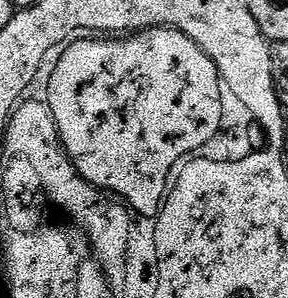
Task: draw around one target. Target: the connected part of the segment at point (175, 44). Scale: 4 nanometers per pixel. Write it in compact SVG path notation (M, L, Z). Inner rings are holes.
M161 27L159 29L142 29L136 32L133 32L131 35L124 35L121 41L80 41L84 39L76 39L71 43L65 44L63 48L59 50L60 58L56 61L56 66L52 69L52 78L48 81L48 94L46 94L46 100L48 102L49 111L52 113L52 118L56 123L56 130L60 136L60 143L64 146L64 151L68 155L68 160L72 162L73 167L78 170L81 175L88 180L91 185L96 186L97 189L101 191L107 191L109 194L115 195L137 218L146 217L145 219L156 219L159 218L158 207L165 202L165 193L167 190L165 188L165 178L168 178L170 171L173 170L173 166L178 166L179 159L181 158L181 153L187 153L189 149L194 149L196 145L201 145L204 141L208 140L208 137L211 137L213 133L213 128L217 125L219 107L218 107L218 82L216 79L215 69L212 68L212 65L204 58L204 54L200 50L196 49L195 45L192 45L193 40L186 39L186 36L183 34L182 29L170 29L167 27Z

